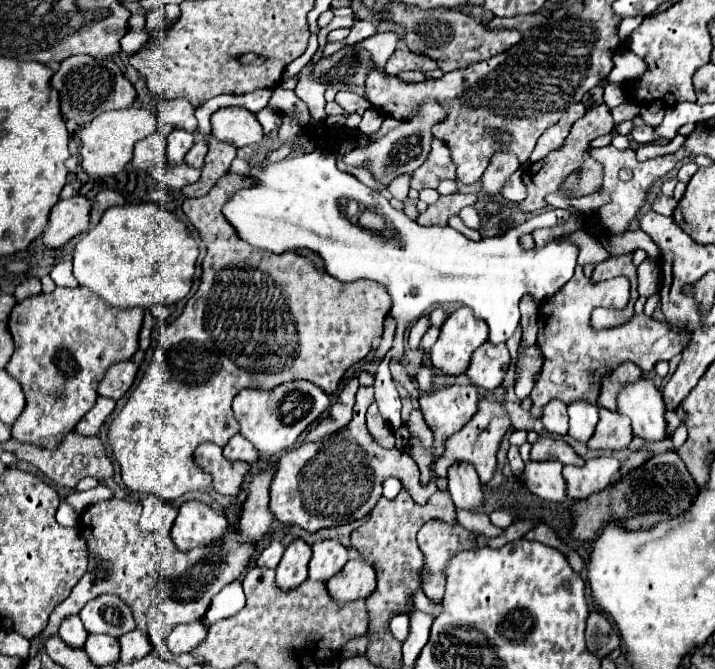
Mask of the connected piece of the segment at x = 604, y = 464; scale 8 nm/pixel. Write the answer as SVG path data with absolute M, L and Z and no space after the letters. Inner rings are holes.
M595 457L583 467L565 465L563 477L567 479L567 495L571 499L587 499L593 493L601 493L619 475L621 463L615 457Z

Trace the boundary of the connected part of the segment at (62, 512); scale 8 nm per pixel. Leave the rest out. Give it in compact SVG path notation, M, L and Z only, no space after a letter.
M61 503L59 509L57 509L57 523L63 525L63 527L75 527L77 521L79 521L79 515L67 505L67 503Z

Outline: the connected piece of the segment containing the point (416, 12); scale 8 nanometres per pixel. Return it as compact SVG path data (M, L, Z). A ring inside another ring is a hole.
M391 3L389 5L389 15L387 19L393 19L395 23L403 25L405 31L405 43L411 51L423 53L433 57L441 71L459 71L467 69L479 61L485 61L487 57L499 55L511 45L517 45L523 37L519 31L509 31L509 29L497 29L491 31L483 23L475 23L469 15L455 11L455 9L431 9L423 11L411 5L401 5L401 3Z

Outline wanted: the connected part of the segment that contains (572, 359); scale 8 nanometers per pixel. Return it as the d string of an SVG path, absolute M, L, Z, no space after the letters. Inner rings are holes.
M580 265L576 266L574 276L567 285L563 285L563 289L559 289L559 293L555 293L555 297L543 301L543 305L539 307L537 345L543 351L545 363L529 395L529 399L533 401L533 419L541 417L543 407L551 399L563 399L563 403L567 405L573 401L587 401L597 405L603 373L609 373L611 369L615 369L615 365L623 365L625 361L631 361L639 365L643 373L649 373L657 361L669 361L673 355L681 353L689 341L687 331L677 331L671 325L655 319L633 319L633 323L621 327L593 331L589 325L589 315L595 307L603 305L603 301L609 301L609 307L613 309L627 307L631 291L629 279L615 277L609 281L593 283L589 277L585 277Z

